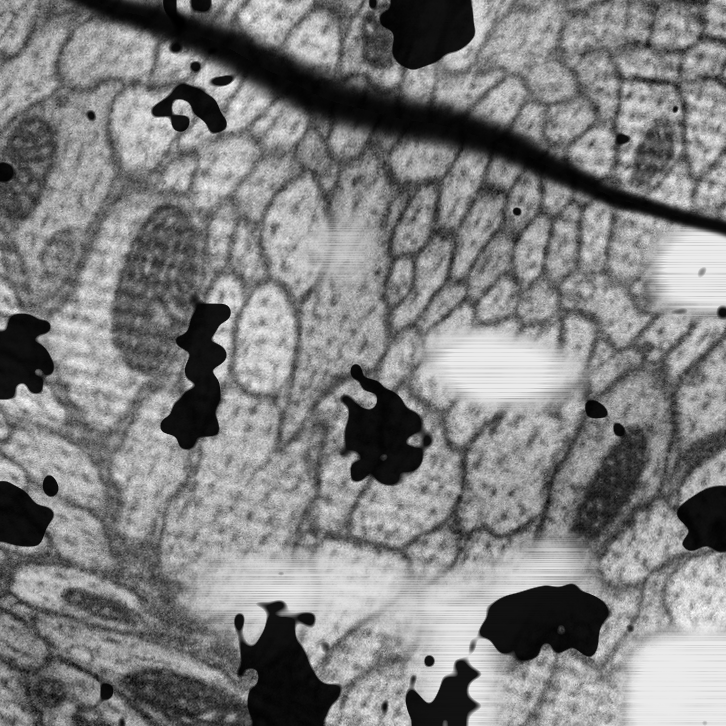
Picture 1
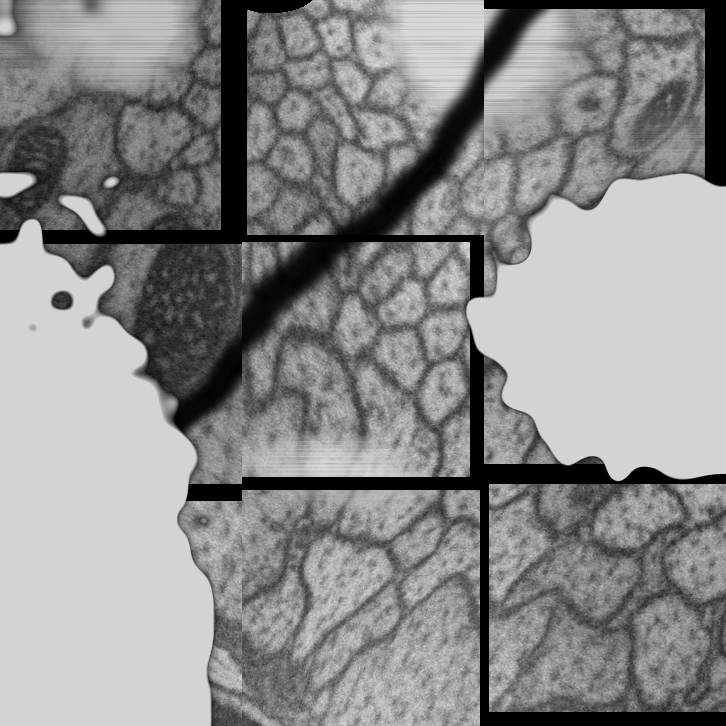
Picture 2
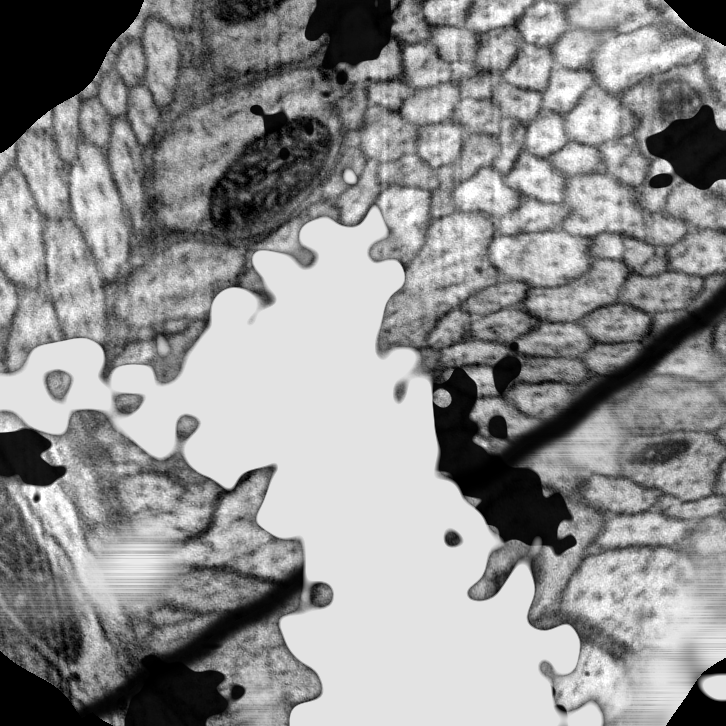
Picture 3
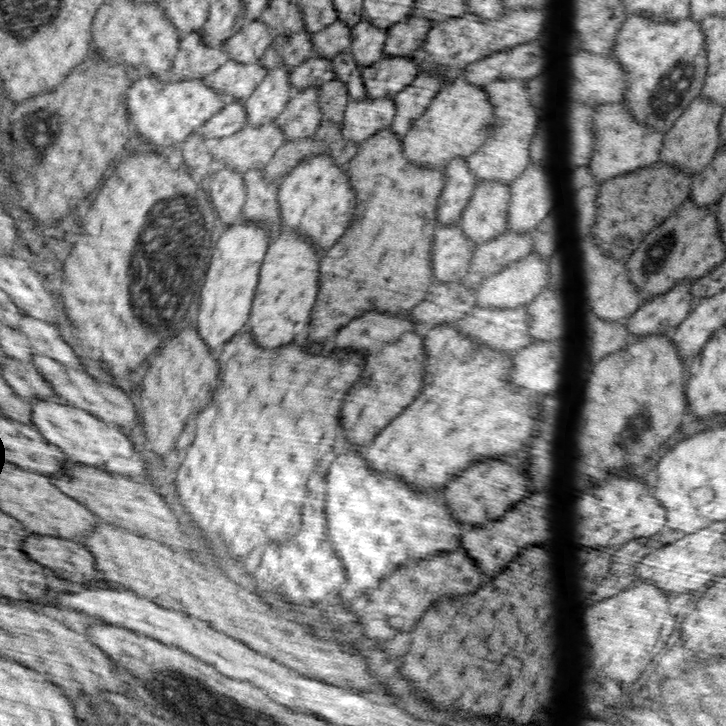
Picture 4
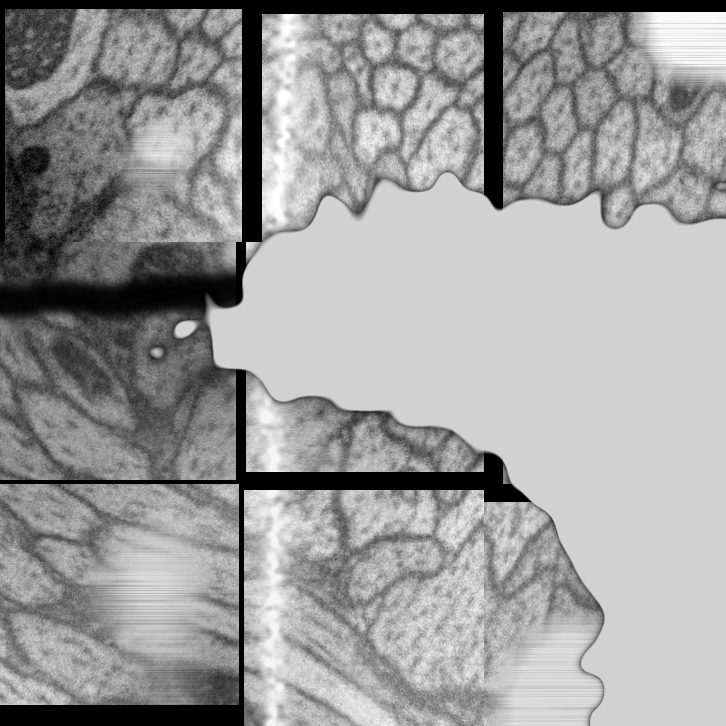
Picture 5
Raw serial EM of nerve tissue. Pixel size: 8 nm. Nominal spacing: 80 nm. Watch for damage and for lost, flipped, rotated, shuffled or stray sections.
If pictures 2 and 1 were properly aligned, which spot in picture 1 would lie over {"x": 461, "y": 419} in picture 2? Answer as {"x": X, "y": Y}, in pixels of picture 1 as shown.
{"x": 497, "y": 420}

